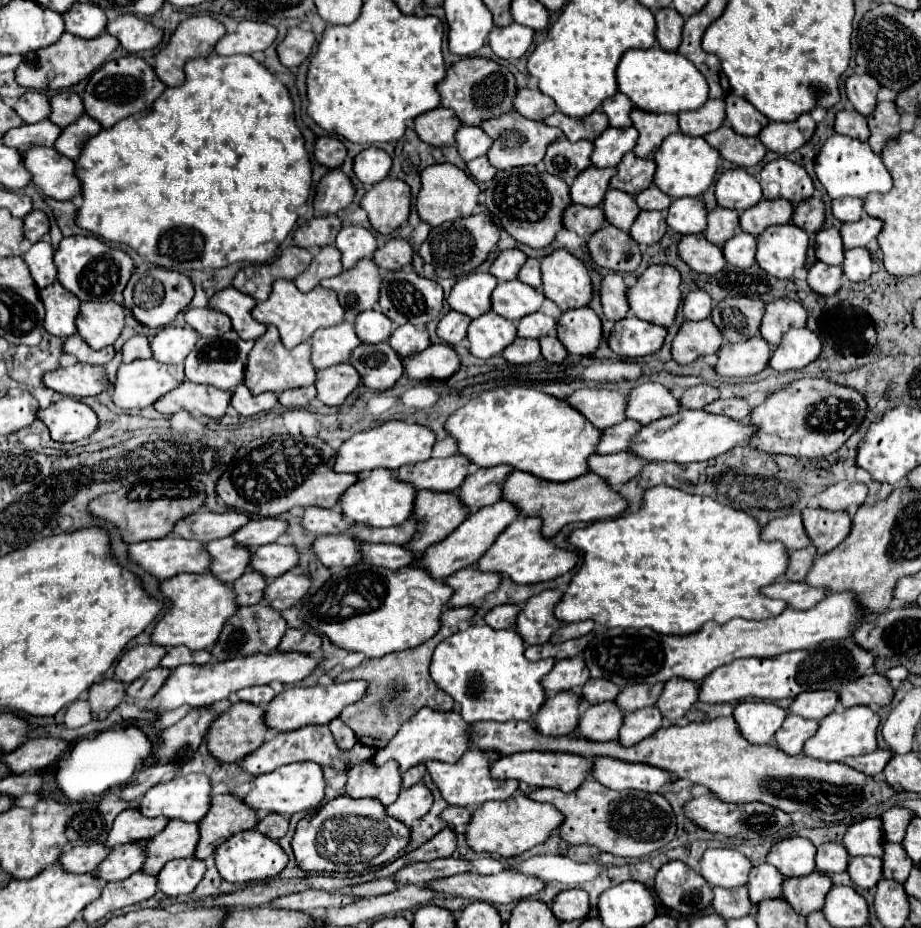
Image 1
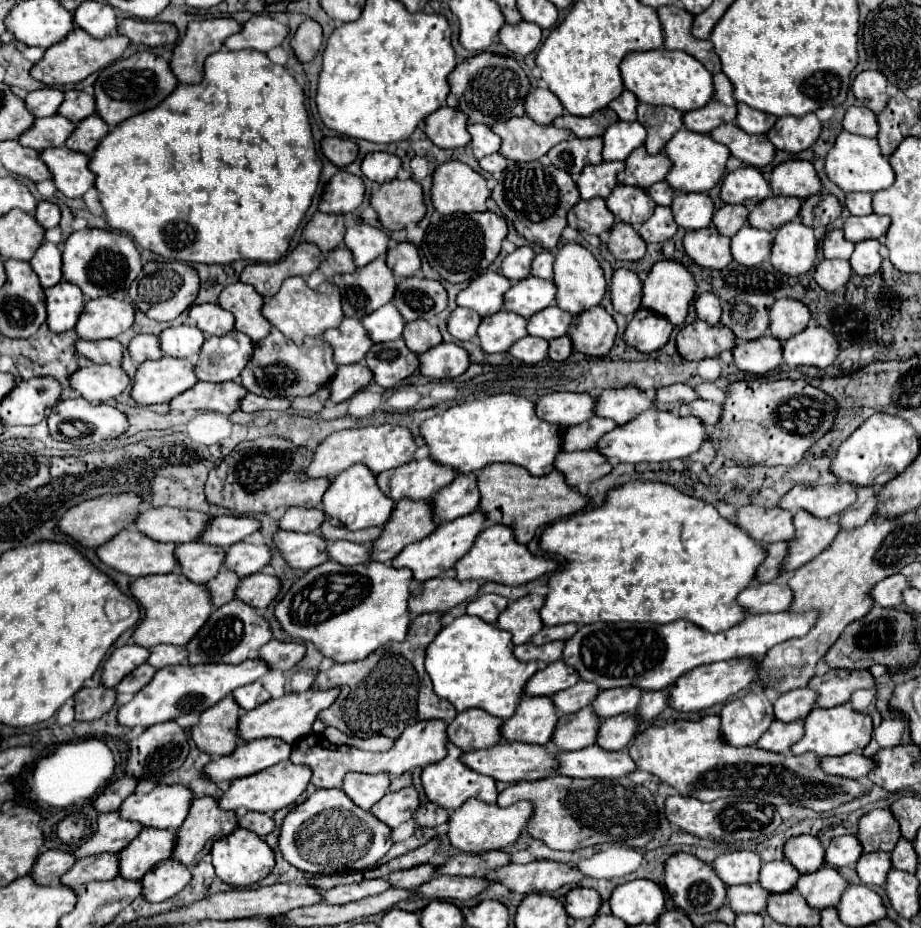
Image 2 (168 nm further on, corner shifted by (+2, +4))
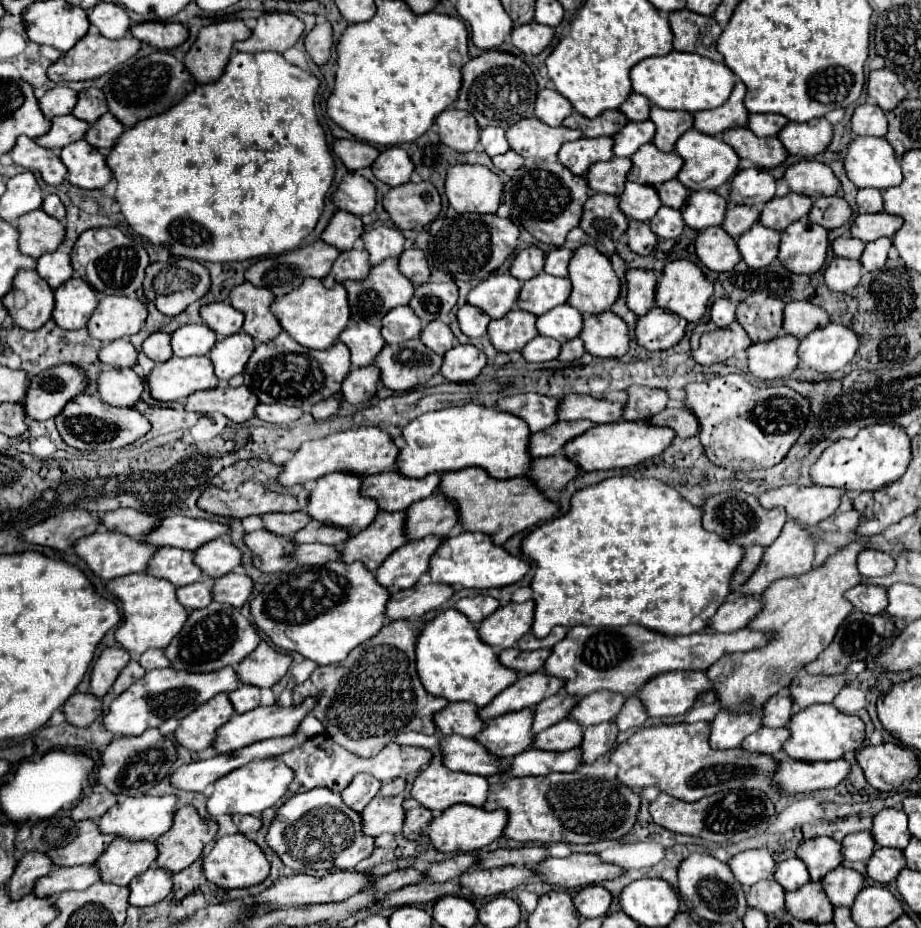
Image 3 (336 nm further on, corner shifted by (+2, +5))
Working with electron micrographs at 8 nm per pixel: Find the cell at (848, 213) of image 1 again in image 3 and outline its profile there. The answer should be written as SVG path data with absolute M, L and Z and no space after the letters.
M862 188L862 190L858 190L856 200L858 200L860 212L880 212L884 208L882 192L876 190L876 188Z

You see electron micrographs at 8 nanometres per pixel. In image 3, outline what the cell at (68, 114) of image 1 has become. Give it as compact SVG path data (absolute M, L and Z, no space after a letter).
M88 88L88 90L82 90L80 92L80 100L74 108L74 116L80 118L80 120L86 120L86 122L96 122L102 114L108 112L108 106L106 106L106 98L102 94L102 90L98 88Z

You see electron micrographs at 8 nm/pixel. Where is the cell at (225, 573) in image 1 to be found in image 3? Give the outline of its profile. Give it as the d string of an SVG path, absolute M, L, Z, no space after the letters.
M158 548L156 554L150 558L146 574L164 578L172 582L174 586L186 586L196 582L202 576L202 570L192 562L194 554L188 550L178 550L178 548Z

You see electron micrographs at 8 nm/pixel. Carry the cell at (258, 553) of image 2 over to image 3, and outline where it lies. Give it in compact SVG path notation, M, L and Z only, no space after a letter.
M214 538L214 542L206 542L194 552L194 562L198 562L204 576L220 578L240 566L240 552L230 542Z

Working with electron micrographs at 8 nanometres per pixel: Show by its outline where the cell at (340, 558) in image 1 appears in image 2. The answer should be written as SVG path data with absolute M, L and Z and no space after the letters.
M278 531L274 535L274 545L282 551L286 563L294 569L312 569L328 561L326 555L326 539L322 539L320 533L306 533L298 535L292 531Z

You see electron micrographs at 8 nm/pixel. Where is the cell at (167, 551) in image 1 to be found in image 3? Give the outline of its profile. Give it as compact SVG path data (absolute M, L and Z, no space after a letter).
M98 530L86 538L80 538L78 542L74 542L72 548L74 548L76 556L80 556L86 562L86 566L92 570L92 574L102 580L112 580L112 578L126 576L132 572L144 572L148 566L148 558L152 558L152 554L156 552L156 546L150 546L146 542L138 542L130 536L114 534L108 530Z

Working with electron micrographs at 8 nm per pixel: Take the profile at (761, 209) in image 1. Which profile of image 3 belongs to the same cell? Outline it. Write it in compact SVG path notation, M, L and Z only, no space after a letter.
M790 192L784 198L772 198L770 202L766 202L762 216L760 216L760 224L782 232L794 220L800 220L802 216L806 216L810 212L810 208L812 208L810 198Z

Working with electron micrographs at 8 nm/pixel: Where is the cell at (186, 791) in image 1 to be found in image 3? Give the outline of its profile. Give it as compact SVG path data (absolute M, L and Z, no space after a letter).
M140 796L140 798L126 798L122 804L116 804L110 808L100 820L98 828L102 834L114 834L116 838L126 838L126 840L156 840L160 834L170 830L172 826L172 816L176 810L176 796Z

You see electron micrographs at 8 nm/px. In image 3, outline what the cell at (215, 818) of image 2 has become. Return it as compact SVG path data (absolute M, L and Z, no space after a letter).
M182 806L174 812L172 828L156 840L156 866L172 874L190 866L216 836L218 824L202 820L192 806Z

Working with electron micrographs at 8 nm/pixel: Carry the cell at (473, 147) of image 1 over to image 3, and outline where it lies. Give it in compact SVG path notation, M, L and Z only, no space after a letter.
M486 128L486 130L482 130L480 132L480 146L484 148L484 152L488 156L506 154L510 150L508 140L506 140L502 128Z

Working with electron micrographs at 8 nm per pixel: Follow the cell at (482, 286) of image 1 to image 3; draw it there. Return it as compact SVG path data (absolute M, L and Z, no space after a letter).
M492 274L468 294L468 304L480 308L490 318L502 318L516 306L520 290L522 282L512 274Z

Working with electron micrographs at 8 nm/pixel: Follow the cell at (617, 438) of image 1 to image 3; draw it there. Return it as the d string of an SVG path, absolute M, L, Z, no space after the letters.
M578 420L578 422L556 422L554 426L536 432L530 436L530 456L540 458L540 456L552 456L558 450L564 448L564 444L578 434L586 432L590 426L594 426L588 420Z

